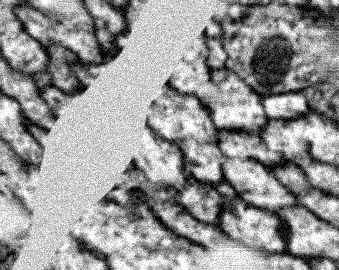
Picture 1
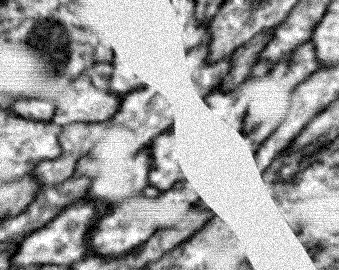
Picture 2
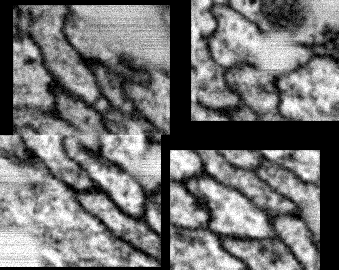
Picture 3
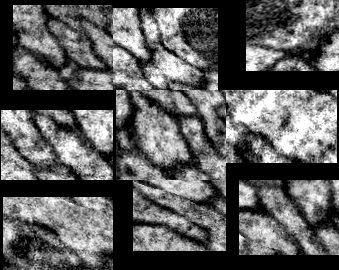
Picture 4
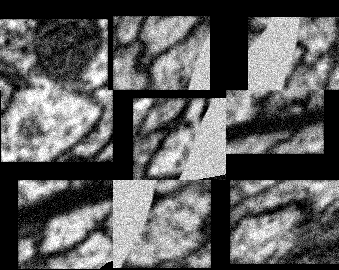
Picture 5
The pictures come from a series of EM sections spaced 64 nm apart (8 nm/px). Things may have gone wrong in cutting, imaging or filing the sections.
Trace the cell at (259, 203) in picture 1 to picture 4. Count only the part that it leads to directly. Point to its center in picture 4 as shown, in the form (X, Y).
(155, 131)

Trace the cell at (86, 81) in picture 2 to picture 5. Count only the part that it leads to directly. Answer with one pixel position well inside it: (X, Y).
(124, 81)

